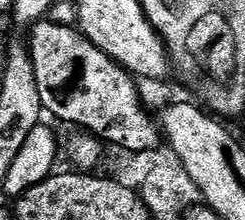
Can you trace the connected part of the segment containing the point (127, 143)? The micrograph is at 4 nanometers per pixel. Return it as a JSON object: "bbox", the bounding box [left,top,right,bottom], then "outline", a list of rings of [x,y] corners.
{"bbox":[27,19,163,154],"outline":[[[50,19],[38,21],[30,28],[27,48],[32,65],[35,67],[35,79],[39,88],[42,108],[65,123],[77,125],[76,128],[90,132],[104,144],[111,143],[121,147],[126,154],[142,153],[162,148],[163,134],[160,124],[145,110],[141,102],[141,93],[137,90],[138,82],[126,72],[117,61],[111,59],[101,48],[93,43],[78,28],[56,24]]]}

